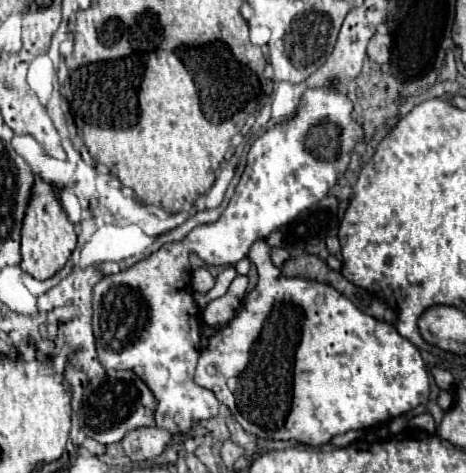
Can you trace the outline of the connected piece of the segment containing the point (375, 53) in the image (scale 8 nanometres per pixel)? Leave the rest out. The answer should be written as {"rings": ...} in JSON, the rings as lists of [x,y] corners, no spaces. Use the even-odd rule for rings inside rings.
{"rings":[[[376,33],[368,45],[368,57],[370,57],[370,61],[374,61],[378,65],[388,63],[388,59],[390,59],[390,35]]]}

